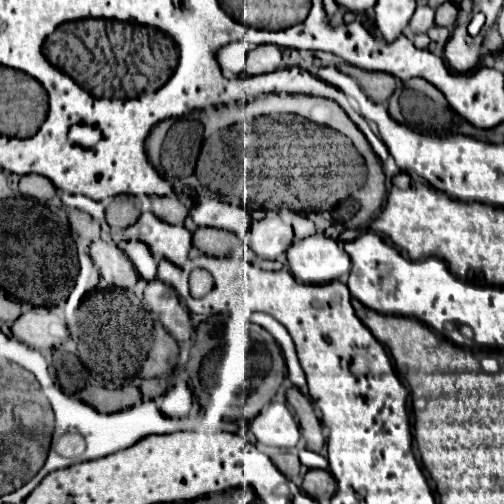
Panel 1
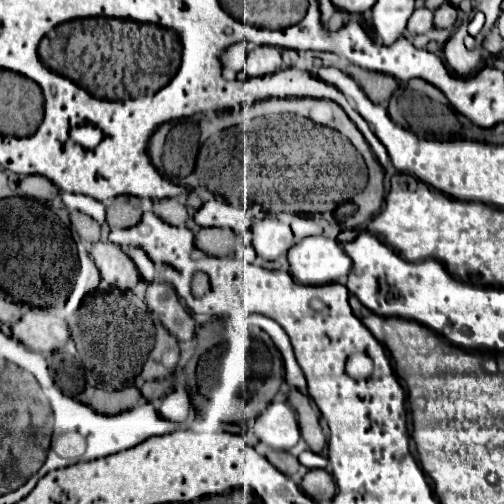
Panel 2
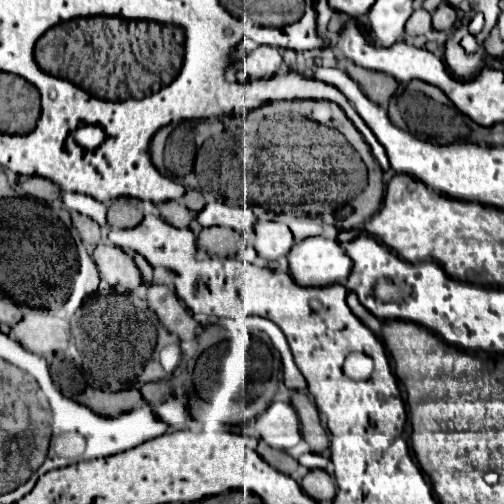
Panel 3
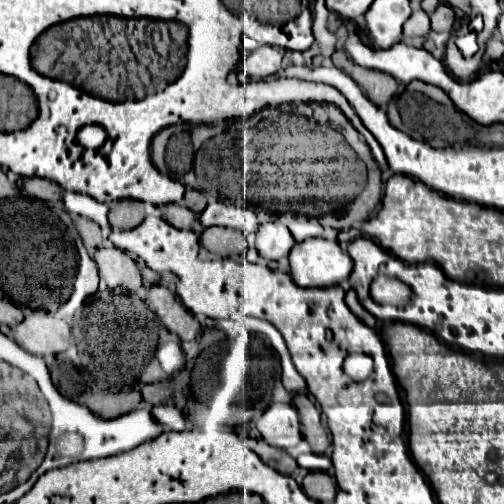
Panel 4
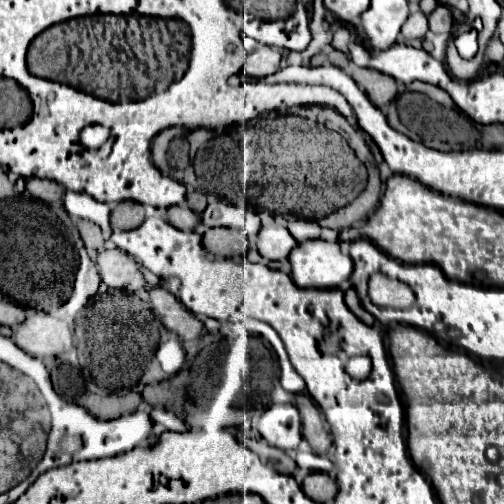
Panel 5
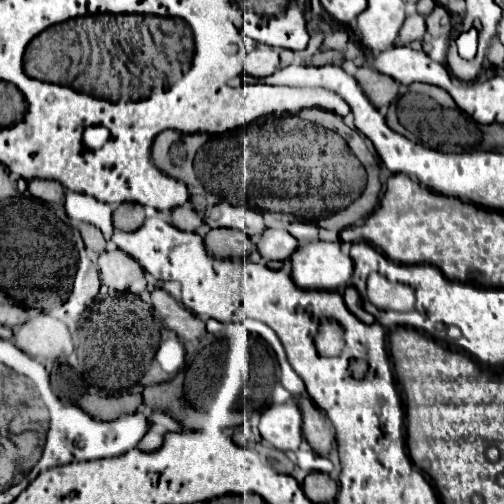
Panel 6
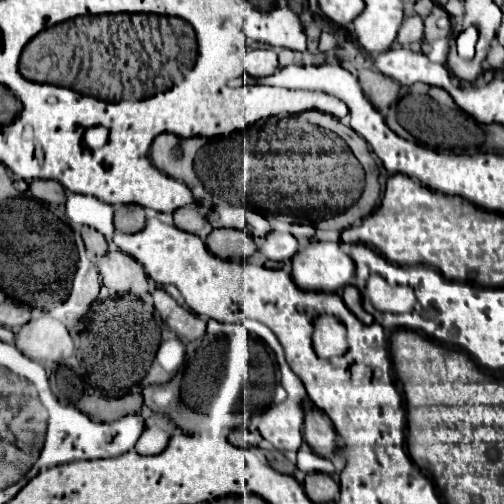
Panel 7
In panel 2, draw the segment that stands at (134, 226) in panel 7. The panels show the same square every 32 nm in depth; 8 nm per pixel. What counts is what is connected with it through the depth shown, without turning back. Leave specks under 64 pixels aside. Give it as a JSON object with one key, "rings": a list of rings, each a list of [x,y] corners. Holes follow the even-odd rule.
{"rings":[[[116,196],[106,208],[106,222],[110,228],[130,228],[138,224],[140,200],[134,196]]]}

